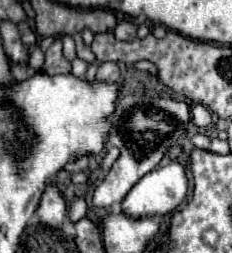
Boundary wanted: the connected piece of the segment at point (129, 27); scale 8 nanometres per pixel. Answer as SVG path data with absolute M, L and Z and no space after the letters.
M120 21L114 29L114 37L118 41L130 41L136 37L136 25L130 23L130 21Z

